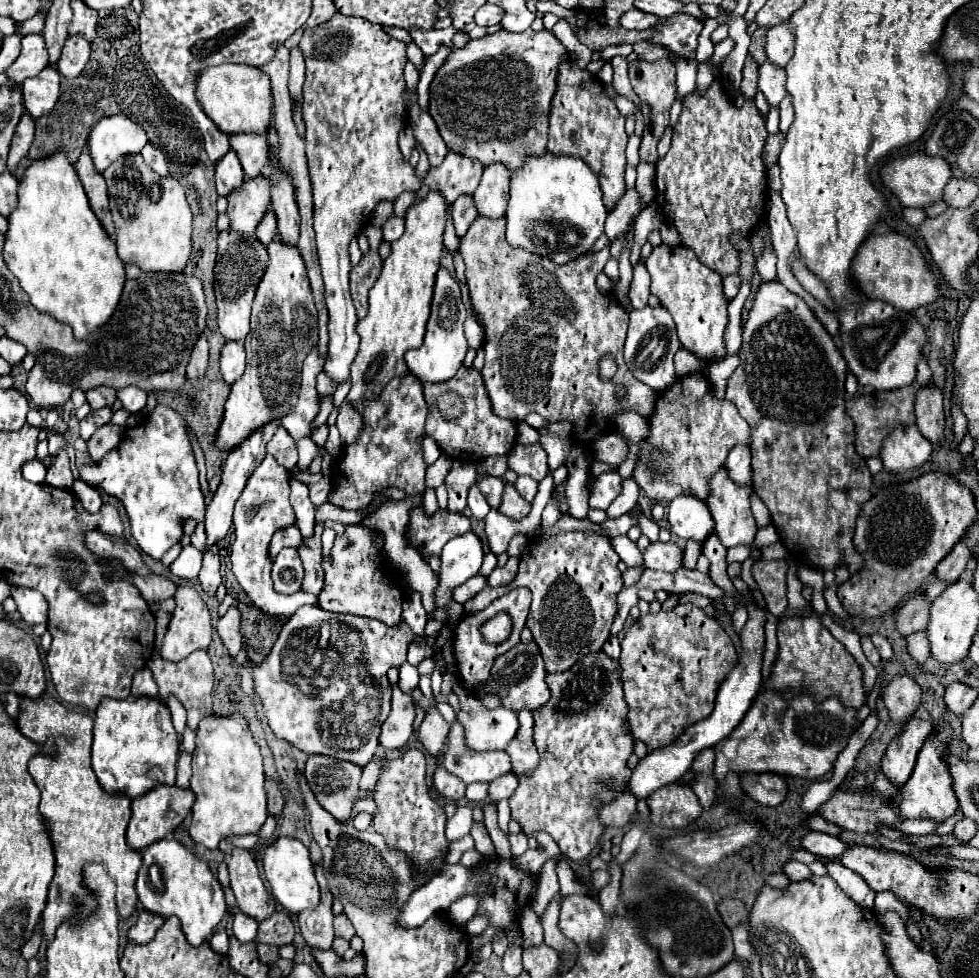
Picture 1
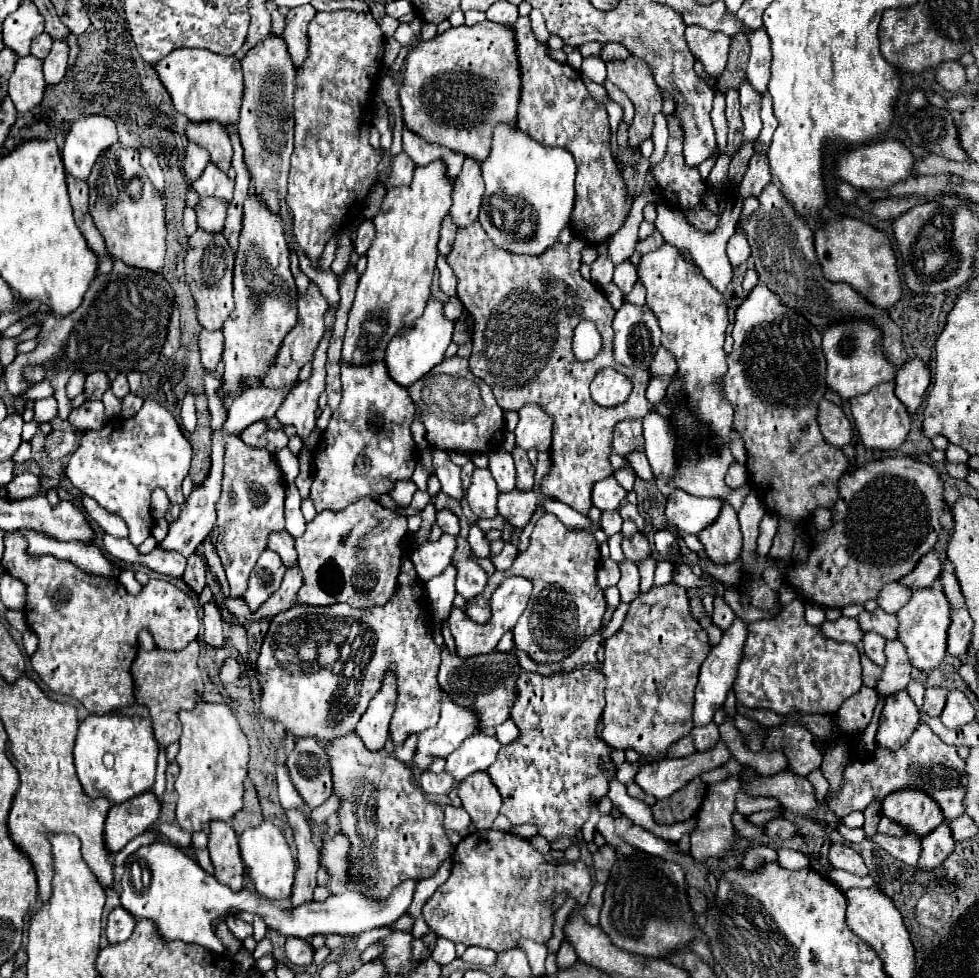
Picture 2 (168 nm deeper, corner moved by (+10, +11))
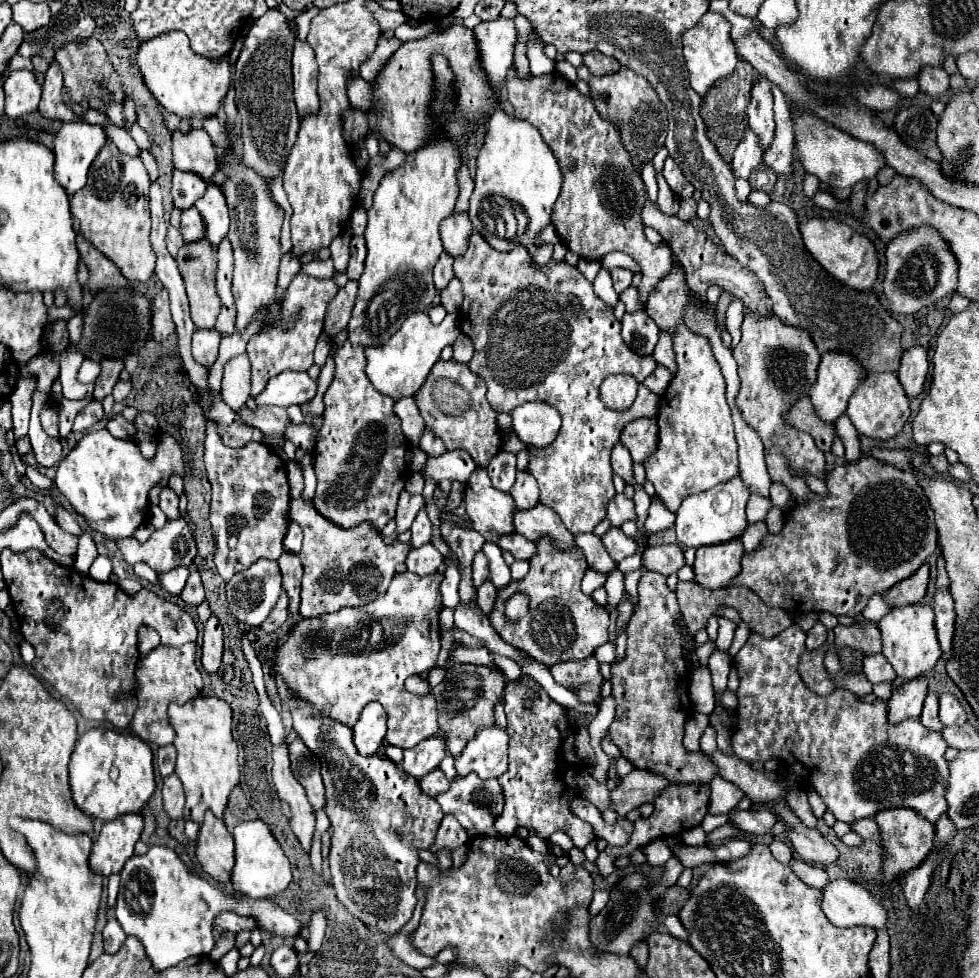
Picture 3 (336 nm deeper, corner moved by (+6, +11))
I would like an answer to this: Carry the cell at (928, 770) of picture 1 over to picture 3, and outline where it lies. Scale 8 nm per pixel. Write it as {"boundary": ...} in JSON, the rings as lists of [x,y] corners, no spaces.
{"boundary":[[[893,808],[889,812],[877,812],[875,822],[881,832],[881,850],[883,850],[883,878],[889,884],[891,880],[903,878],[909,870],[917,868],[933,850],[935,824],[929,820],[921,820],[917,812],[909,812],[909,808]]]}

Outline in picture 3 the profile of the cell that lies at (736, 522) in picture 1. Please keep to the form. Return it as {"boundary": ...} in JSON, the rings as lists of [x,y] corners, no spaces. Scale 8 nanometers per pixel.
{"boundary":[[[733,540],[733,544],[715,544],[713,548],[699,548],[693,564],[695,582],[709,590],[729,586],[741,572],[741,556],[741,540]]]}

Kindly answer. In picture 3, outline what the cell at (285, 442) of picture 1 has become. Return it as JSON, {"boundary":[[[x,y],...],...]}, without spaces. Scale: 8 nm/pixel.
{"boundary":[[[221,398],[215,400],[215,404],[205,412],[207,420],[217,424],[217,432],[223,440],[225,446],[231,448],[241,448],[247,442],[261,442],[263,434],[257,432],[255,428],[245,428],[239,420],[239,416],[235,414],[235,410],[231,410]]]}

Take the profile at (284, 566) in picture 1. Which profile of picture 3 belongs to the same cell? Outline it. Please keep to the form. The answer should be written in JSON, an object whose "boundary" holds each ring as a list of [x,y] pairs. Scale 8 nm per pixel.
{"boundary":[[[257,560],[249,568],[237,572],[227,584],[225,584],[225,594],[229,602],[231,614],[237,618],[239,624],[247,626],[261,626],[263,620],[269,616],[273,610],[279,594],[281,594],[281,572],[277,562],[271,560]]]}

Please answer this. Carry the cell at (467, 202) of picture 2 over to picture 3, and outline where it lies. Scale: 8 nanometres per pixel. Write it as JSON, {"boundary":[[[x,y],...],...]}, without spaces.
{"boundary":[[[467,214],[461,216],[449,216],[443,220],[441,228],[441,242],[443,242],[443,250],[451,256],[451,258],[459,258],[465,254],[467,244],[469,244],[469,236],[473,234],[473,228],[469,224]]]}

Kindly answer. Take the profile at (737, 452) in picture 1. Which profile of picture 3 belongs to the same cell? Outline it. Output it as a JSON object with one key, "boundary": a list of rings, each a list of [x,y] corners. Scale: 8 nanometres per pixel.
{"boundary":[[[737,476],[725,484],[717,484],[709,492],[701,492],[701,494],[693,494],[691,498],[685,498],[681,508],[677,510],[677,522],[675,522],[677,540],[685,546],[701,548],[701,546],[713,546],[741,538],[741,534],[749,524],[745,518],[745,504],[749,496],[751,492],[747,484]]]}

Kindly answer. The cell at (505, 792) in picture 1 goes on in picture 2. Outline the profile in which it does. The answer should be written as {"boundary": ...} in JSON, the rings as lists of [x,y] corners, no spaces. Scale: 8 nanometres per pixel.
{"boundary":[[[475,772],[459,784],[459,798],[477,830],[489,830],[501,808],[501,796],[487,772]]]}

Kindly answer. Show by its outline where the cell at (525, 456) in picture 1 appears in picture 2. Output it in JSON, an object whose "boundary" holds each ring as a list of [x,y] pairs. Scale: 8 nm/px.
{"boundary":[[[515,446],[511,454],[513,454],[515,466],[517,466],[517,488],[521,488],[521,490],[531,490],[531,488],[533,488],[535,468],[533,468],[533,464],[531,464],[529,458],[527,458],[527,450]]]}

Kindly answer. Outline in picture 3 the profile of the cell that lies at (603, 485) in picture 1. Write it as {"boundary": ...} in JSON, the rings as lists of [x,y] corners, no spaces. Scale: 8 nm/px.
{"boundary":[[[615,494],[615,498],[609,502],[609,508],[607,508],[607,520],[615,528],[621,528],[621,524],[627,520],[637,522],[633,500],[629,500],[625,494]]]}

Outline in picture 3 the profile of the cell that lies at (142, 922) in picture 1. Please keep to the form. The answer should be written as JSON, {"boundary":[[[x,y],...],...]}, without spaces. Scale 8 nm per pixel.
{"boundary":[[[109,920],[107,926],[103,928],[103,946],[105,946],[105,952],[107,954],[115,954],[123,940],[125,940],[125,932],[121,932],[121,926],[117,924],[117,920]]]}

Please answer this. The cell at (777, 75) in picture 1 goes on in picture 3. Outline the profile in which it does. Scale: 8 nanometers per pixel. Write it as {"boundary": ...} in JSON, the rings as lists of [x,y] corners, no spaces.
{"boundary":[[[745,132],[745,140],[741,140],[741,144],[735,150],[733,162],[731,162],[731,170],[735,178],[743,178],[749,180],[749,176],[755,172],[755,168],[763,162],[761,156],[761,148],[757,148],[757,136],[753,136],[753,132]]]}

